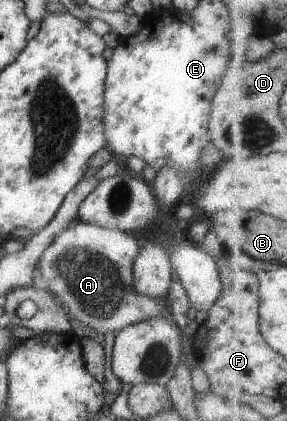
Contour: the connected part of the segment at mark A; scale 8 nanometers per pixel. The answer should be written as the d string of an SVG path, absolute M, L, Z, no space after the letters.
M76 220L67 229L64 229L44 249L36 267L37 275L42 275L48 282L48 288L74 315L74 318L96 331L116 333L135 322L147 321L150 318L171 319L169 304L159 299L139 296L132 287L132 269L135 258L138 256L138 243L128 233L102 228L93 224Z

